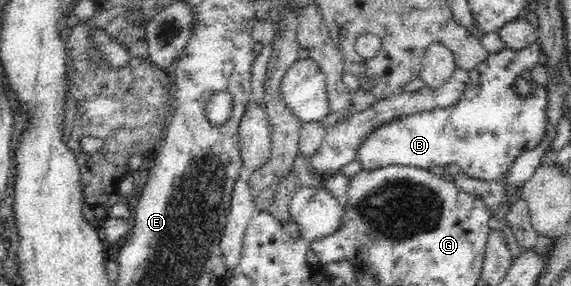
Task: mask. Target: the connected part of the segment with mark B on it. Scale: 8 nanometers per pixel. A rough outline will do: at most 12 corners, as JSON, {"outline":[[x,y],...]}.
{"outline":[[538,41],[468,71],[457,103],[384,123],[363,169],[501,181],[547,133]]}

